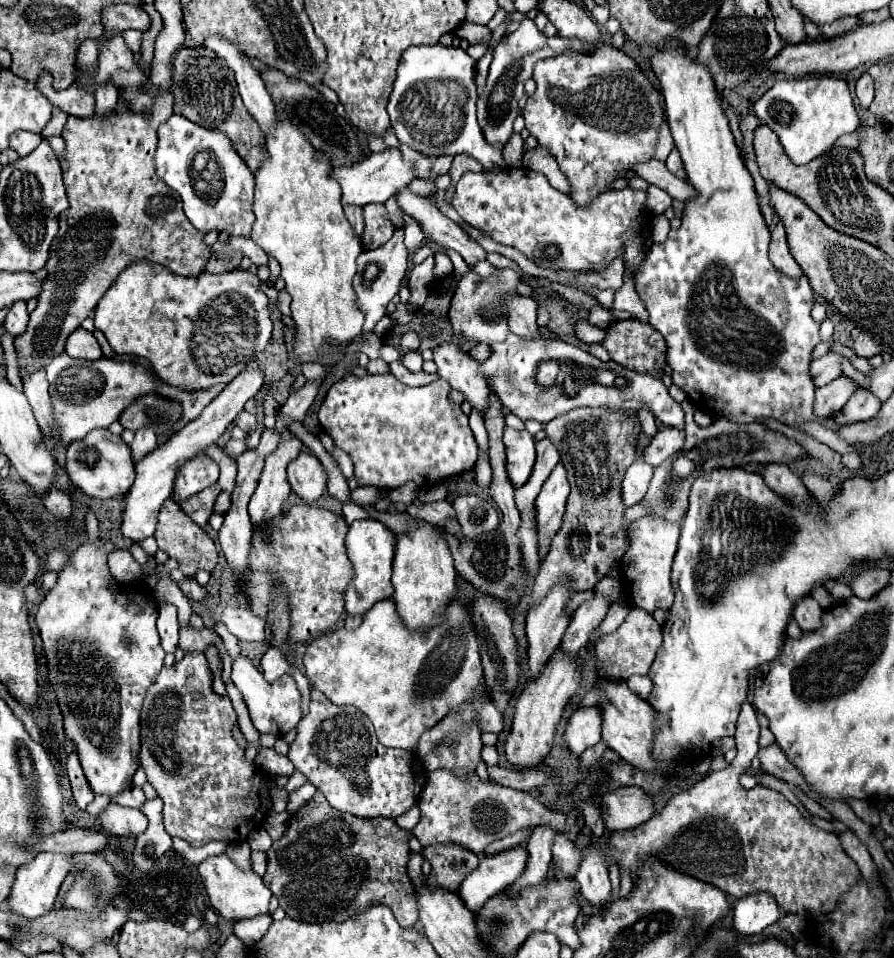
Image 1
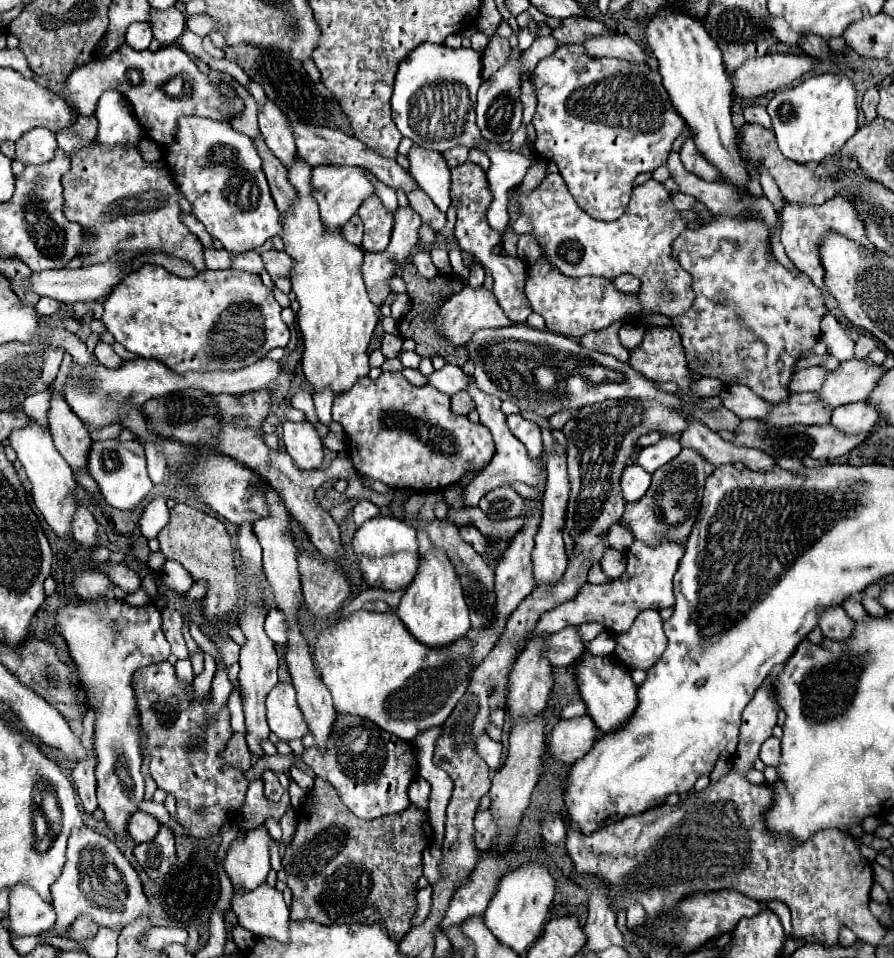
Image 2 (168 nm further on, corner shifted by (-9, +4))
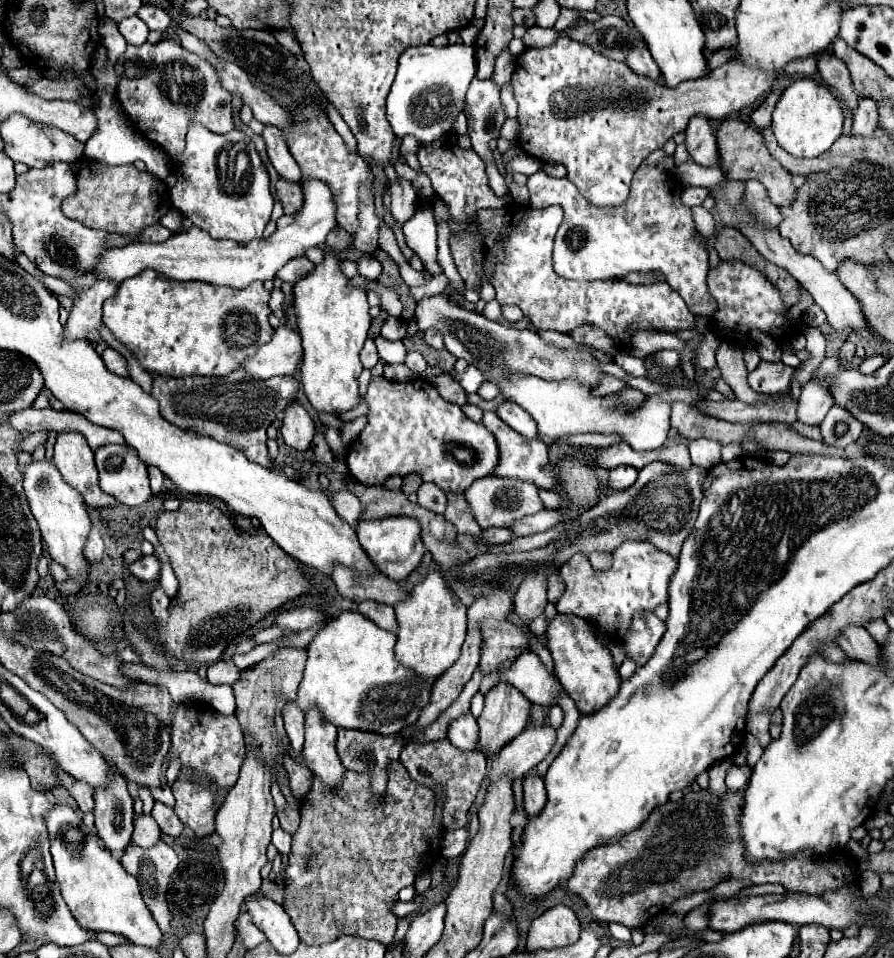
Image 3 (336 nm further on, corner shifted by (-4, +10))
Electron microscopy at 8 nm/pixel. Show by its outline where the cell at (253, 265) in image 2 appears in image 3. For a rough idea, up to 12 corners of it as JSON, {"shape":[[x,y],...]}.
{"shape":[[301,180],[303,208],[271,238],[215,240],[199,228],[111,248],[93,274],[141,270],[245,288],[273,280],[337,226],[331,190]]}

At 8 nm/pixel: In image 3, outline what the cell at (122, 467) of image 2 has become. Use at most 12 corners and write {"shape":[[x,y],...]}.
{"shape":[[131,446],[95,450],[99,486],[117,502],[151,498],[147,466]]}

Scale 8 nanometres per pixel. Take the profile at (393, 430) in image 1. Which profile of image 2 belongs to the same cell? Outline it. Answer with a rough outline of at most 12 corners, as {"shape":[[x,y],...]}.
{"shape":[[402,372],[336,394],[362,476],[444,490],[492,434]]}

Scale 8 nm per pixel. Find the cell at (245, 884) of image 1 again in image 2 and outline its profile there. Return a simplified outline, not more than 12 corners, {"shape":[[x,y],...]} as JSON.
{"shape":[[236,890],[230,910],[256,936],[288,940],[282,894]]}

